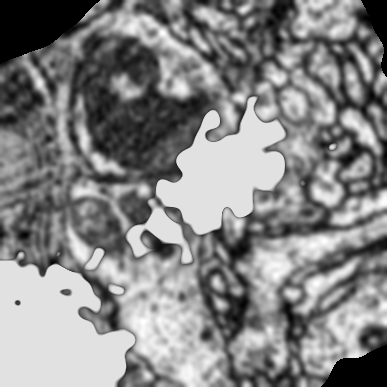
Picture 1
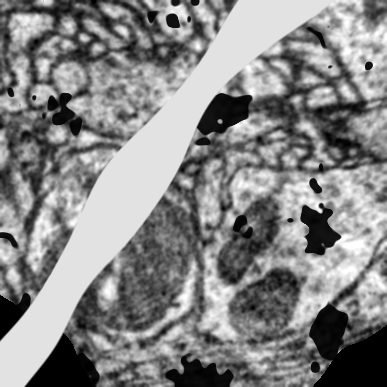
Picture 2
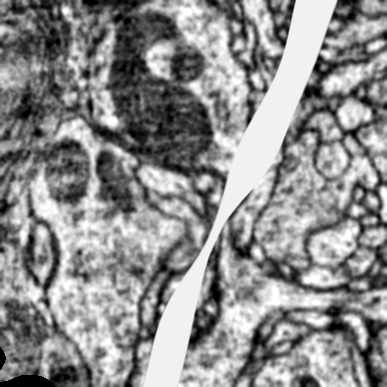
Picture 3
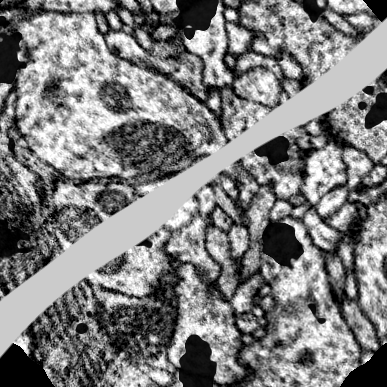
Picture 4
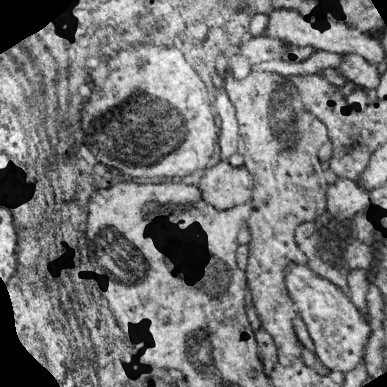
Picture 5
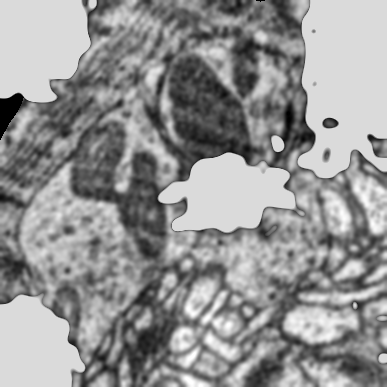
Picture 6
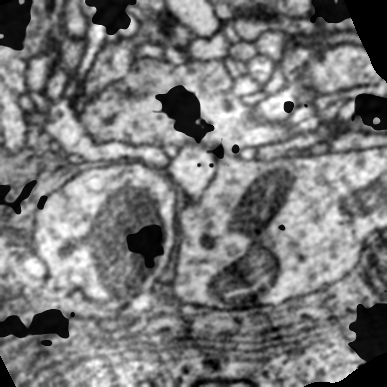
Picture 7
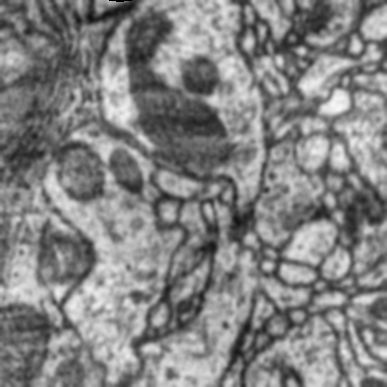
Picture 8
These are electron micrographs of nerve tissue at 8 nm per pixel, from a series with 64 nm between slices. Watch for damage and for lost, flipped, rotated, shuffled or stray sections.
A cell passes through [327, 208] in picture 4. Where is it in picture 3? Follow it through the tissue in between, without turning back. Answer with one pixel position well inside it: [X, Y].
[322, 278]

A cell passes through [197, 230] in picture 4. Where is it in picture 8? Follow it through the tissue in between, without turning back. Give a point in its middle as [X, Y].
[169, 209]

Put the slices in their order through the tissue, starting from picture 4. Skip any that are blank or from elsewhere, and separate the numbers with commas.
4, 8, 3, 1, 2, 6, 7, 5

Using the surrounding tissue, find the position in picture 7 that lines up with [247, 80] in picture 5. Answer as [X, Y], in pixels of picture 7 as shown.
[87, 127]

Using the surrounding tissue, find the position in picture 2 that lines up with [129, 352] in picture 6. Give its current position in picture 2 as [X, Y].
[372, 132]

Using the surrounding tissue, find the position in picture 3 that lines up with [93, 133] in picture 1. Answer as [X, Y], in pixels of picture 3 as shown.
[110, 80]

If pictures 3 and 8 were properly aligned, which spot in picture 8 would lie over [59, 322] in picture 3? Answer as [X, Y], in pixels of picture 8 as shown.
[70, 326]

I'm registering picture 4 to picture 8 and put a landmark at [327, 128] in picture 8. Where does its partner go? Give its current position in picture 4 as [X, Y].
[252, 57]

